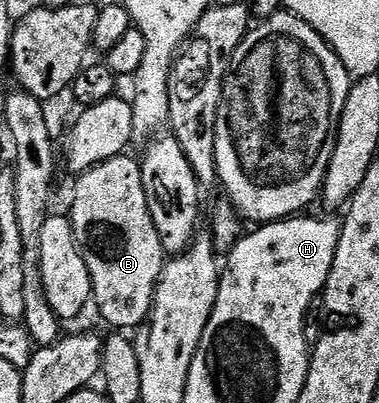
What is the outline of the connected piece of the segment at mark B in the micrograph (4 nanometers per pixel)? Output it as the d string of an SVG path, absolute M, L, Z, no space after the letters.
M126 153L117 155L114 159L98 163L95 167L81 172L75 178L78 180L74 183L74 192L70 195L70 211L68 210L70 228L78 252L80 257L84 257L84 265L88 269L93 306L98 306L103 321L111 323L114 329L134 329L146 319L154 296L154 287L158 284L158 274L164 266L162 242L156 233L156 225L152 225L148 201L144 201L140 163L137 158L129 159L128 156Z

